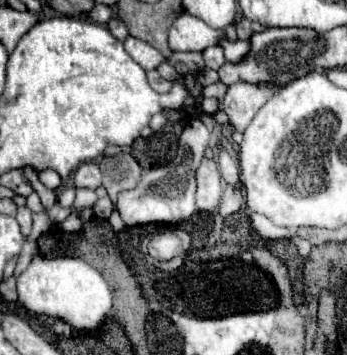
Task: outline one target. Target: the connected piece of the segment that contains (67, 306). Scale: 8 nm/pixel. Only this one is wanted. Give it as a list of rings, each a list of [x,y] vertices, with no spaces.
[[[33,257],[29,267],[17,277],[17,293],[19,301],[29,311],[61,319],[79,331],[95,331],[113,305],[111,287],[105,283],[101,273],[77,257]]]

